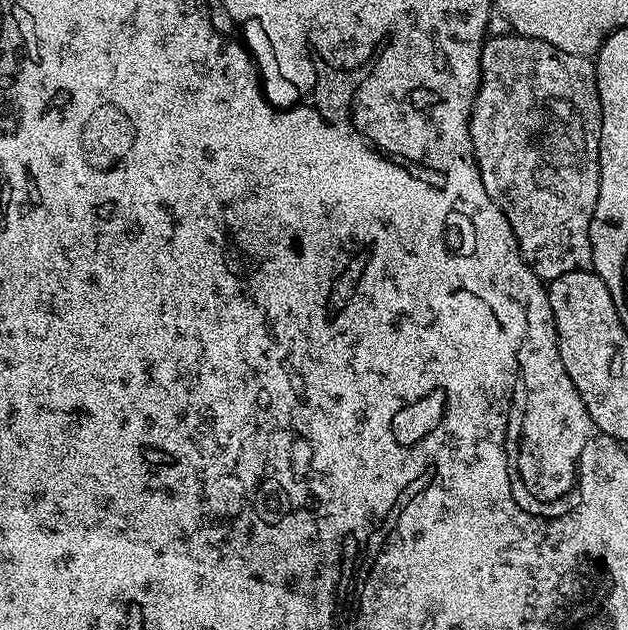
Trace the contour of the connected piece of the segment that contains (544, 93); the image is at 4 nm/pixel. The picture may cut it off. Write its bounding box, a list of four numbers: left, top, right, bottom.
[471,32,601,280]

